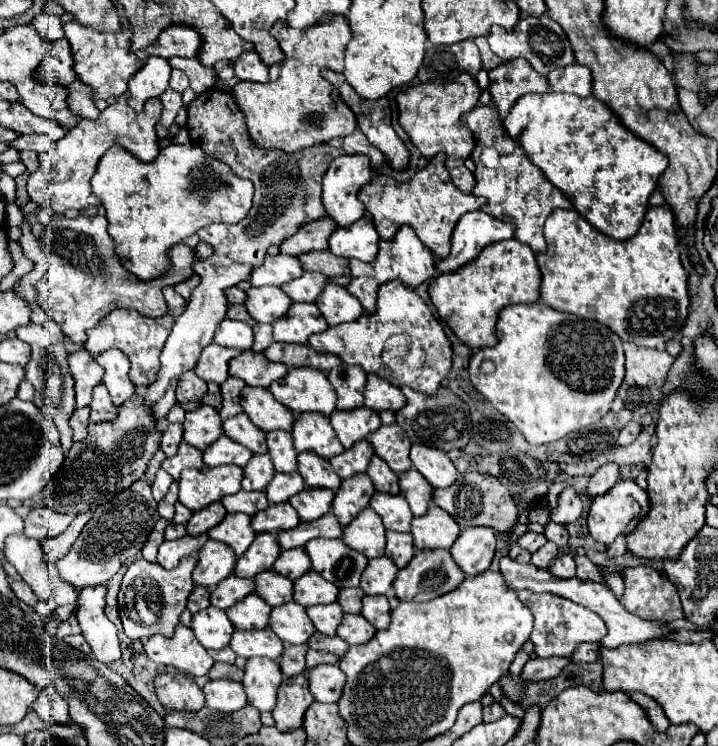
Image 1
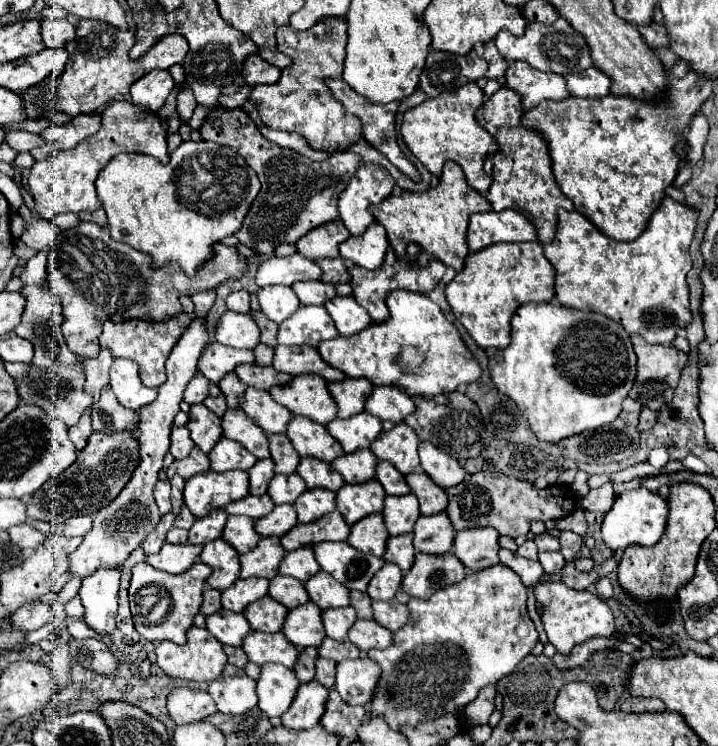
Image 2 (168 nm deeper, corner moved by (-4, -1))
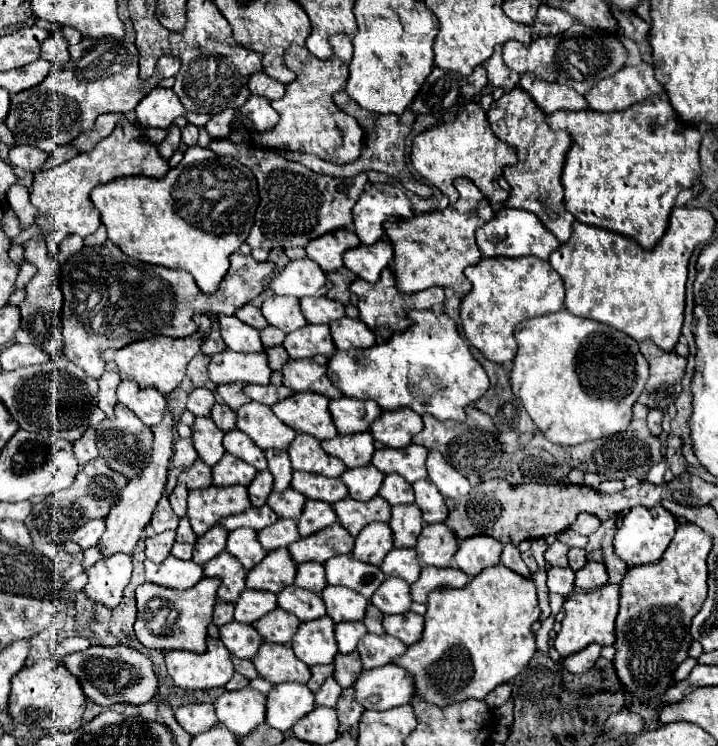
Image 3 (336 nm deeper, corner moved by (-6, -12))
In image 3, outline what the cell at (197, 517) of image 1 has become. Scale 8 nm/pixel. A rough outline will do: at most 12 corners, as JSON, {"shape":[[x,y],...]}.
{"shape":[[216,524],[194,544],[196,564],[204,566],[226,548],[228,530]]}

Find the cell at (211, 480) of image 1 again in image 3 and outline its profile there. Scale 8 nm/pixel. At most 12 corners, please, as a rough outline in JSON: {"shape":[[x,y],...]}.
{"shape":[[244,486],[188,492],[188,518],[198,536],[220,518],[252,504]]}

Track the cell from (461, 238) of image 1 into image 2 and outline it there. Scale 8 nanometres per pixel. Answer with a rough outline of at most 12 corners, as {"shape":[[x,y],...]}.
{"shape":[[476,213],[470,253],[500,241],[536,241],[524,213]]}

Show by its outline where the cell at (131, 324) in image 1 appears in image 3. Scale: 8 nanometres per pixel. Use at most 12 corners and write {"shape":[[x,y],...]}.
{"shape":[[202,336],[148,338],[106,350],[124,380],[180,386]]}

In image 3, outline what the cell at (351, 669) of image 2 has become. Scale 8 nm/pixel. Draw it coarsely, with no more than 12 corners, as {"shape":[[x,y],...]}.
{"shape":[[396,664],[364,670],[354,684],[366,710],[408,704],[414,676]]}

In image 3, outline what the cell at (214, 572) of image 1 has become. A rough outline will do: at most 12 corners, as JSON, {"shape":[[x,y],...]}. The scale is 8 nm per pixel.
{"shape":[[226,550],[204,564],[204,576],[222,580],[218,598],[238,600],[248,572]]}

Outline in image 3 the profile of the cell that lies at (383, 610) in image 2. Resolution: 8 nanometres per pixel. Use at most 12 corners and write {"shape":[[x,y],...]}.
{"shape":[[414,612],[384,616],[386,634],[408,646],[424,632],[424,617]]}

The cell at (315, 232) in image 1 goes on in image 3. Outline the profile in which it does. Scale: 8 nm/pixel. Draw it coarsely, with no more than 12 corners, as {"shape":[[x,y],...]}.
{"shape":[[340,228],[310,240],[306,252],[324,272],[342,268],[342,254],[360,240]]}

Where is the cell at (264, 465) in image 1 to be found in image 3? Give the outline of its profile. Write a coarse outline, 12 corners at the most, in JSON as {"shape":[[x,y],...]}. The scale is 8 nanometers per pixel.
{"shape":[[256,474],[248,486],[252,506],[266,504],[272,492],[272,474]]}

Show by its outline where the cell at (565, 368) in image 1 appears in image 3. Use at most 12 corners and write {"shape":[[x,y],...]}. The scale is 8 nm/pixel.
{"shape":[[566,308],[520,322],[514,394],[550,442],[628,428],[634,338]]}

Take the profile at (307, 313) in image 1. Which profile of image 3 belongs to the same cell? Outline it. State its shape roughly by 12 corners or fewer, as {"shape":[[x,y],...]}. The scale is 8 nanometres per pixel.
{"shape":[[306,324],[286,336],[284,348],[298,360],[330,356],[336,346],[328,324]]}

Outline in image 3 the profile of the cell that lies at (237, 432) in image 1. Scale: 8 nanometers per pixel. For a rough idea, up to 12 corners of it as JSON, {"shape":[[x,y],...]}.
{"shape":[[244,432],[224,434],[224,448],[232,456],[266,468],[260,450]]}

